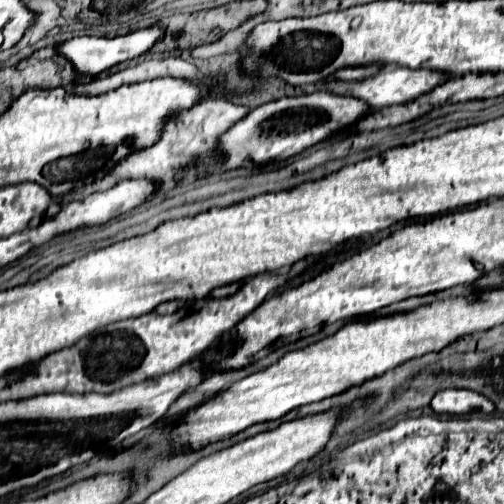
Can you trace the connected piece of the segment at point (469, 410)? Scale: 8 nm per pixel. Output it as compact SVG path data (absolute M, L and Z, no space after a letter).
M470 389L438 391L430 405L436 413L450 413L450 415L472 415L472 413L490 415L494 413L494 403L490 403L490 399L482 399L482 395Z

